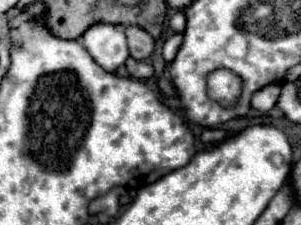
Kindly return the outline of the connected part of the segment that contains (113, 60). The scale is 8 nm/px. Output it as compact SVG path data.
M97 23L89 27L83 35L81 45L87 49L93 61L109 73L117 71L117 67L121 67L129 57L125 35L121 35L119 25Z

